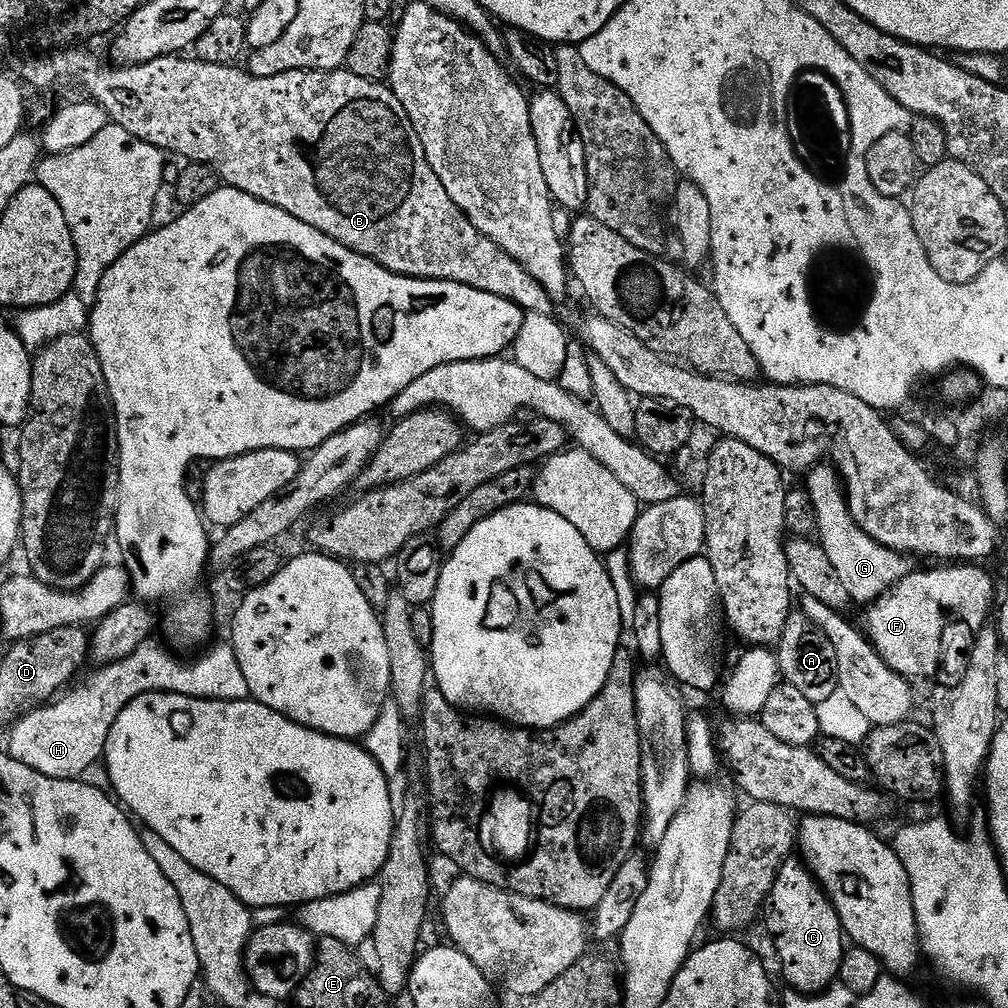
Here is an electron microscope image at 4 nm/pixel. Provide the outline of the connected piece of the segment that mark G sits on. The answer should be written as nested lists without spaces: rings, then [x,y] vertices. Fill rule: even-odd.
[[[817,466],[806,476],[806,487],[818,518],[818,543],[830,560],[830,566],[834,566],[838,578],[842,578],[842,586],[846,586],[849,601],[856,603],[857,600],[863,606],[871,606],[877,598],[885,596],[900,579],[908,575],[909,557],[882,546],[856,525],[837,469],[824,467]]]

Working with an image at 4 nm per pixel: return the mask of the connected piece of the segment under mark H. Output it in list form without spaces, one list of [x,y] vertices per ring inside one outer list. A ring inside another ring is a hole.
[[[156,642],[143,644],[134,652],[116,663],[99,667],[88,680],[77,683],[66,696],[61,695],[48,705],[36,708],[11,727],[6,751],[12,759],[22,762],[22,766],[30,766],[30,770],[38,770],[38,774],[46,774],[46,778],[74,780],[83,777],[97,763],[101,763],[104,747],[108,741],[110,730],[118,715],[136,697],[150,692],[172,692],[200,700],[242,701],[250,698],[246,676],[238,665],[236,651],[230,644],[209,647],[200,658],[186,664],[173,656]]]

